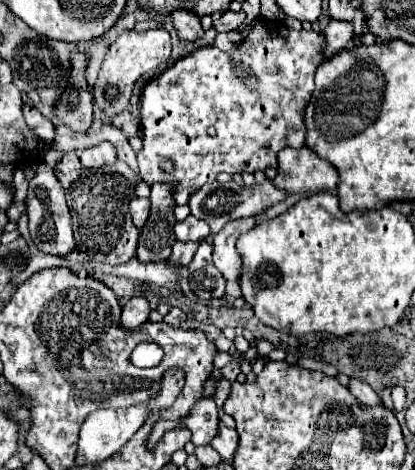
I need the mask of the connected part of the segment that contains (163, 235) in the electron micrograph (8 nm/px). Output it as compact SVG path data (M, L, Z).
M167 183L151 185L151 213L139 235L137 259L147 261L167 261L171 255L171 247L177 241L173 235L173 225L177 223L173 217L175 187Z

